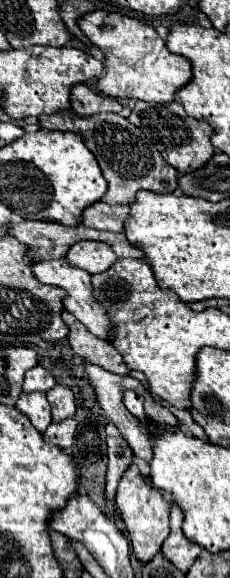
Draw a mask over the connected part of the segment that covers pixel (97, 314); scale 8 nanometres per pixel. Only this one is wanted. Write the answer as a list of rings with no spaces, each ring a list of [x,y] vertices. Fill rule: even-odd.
[[[52,259],[52,261],[38,261],[30,265],[34,277],[42,283],[48,285],[56,285],[60,289],[66,291],[66,297],[62,299],[64,309],[70,311],[80,323],[84,323],[96,337],[100,339],[108,339],[108,317],[104,313],[104,307],[96,303],[96,299],[92,297],[92,285],[90,285],[90,275],[84,273],[84,269],[76,269],[74,265],[68,265],[68,259]]]

